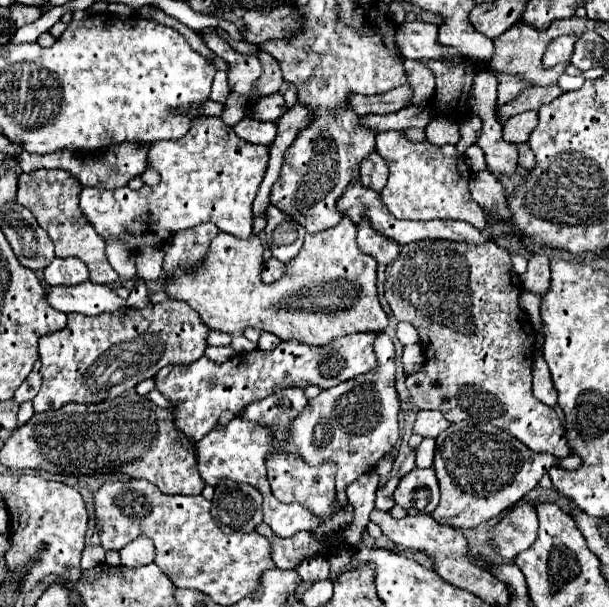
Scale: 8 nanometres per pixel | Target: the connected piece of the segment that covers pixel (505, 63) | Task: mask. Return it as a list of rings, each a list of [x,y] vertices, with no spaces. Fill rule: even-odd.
[[[580,16],[554,20],[546,30],[538,30],[532,24],[520,20],[494,40],[496,50],[494,50],[494,56],[492,56],[492,64],[494,64],[496,70],[510,72],[510,74],[522,74],[522,78],[530,78],[530,82],[534,82],[536,86],[554,86],[558,82],[558,78],[564,74],[566,64],[560,64],[560,66],[554,66],[554,68],[542,68],[542,64],[540,64],[542,54],[544,54],[546,46],[550,44],[550,40],[554,40],[562,34],[578,34],[582,30],[588,30],[588,18],[580,18]]]

